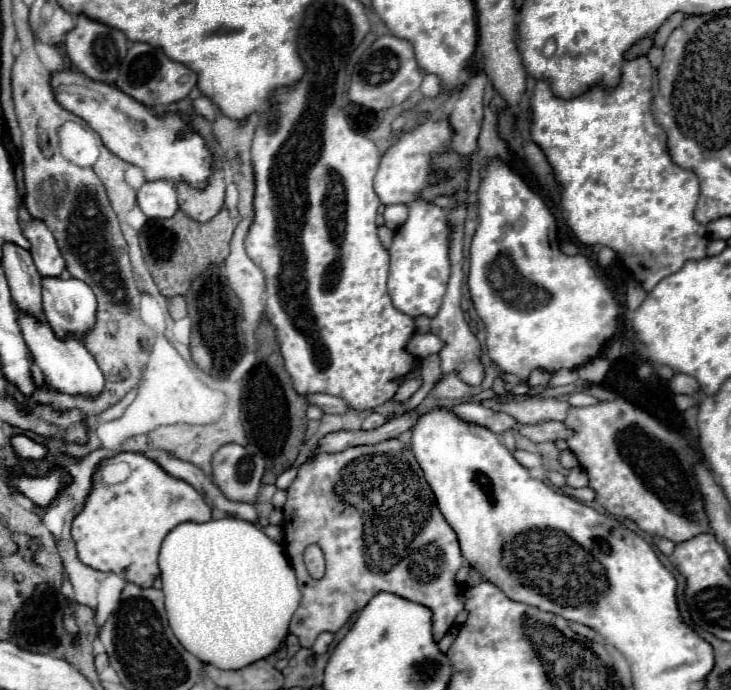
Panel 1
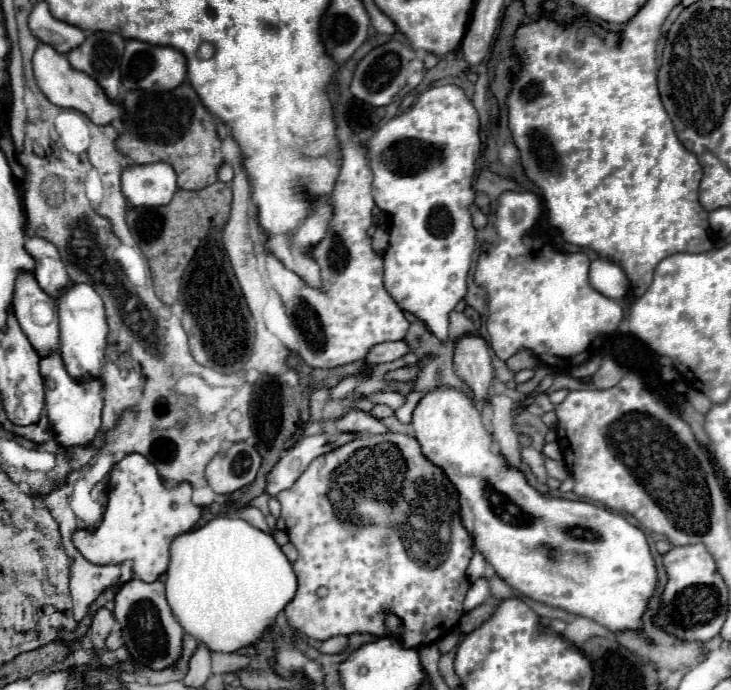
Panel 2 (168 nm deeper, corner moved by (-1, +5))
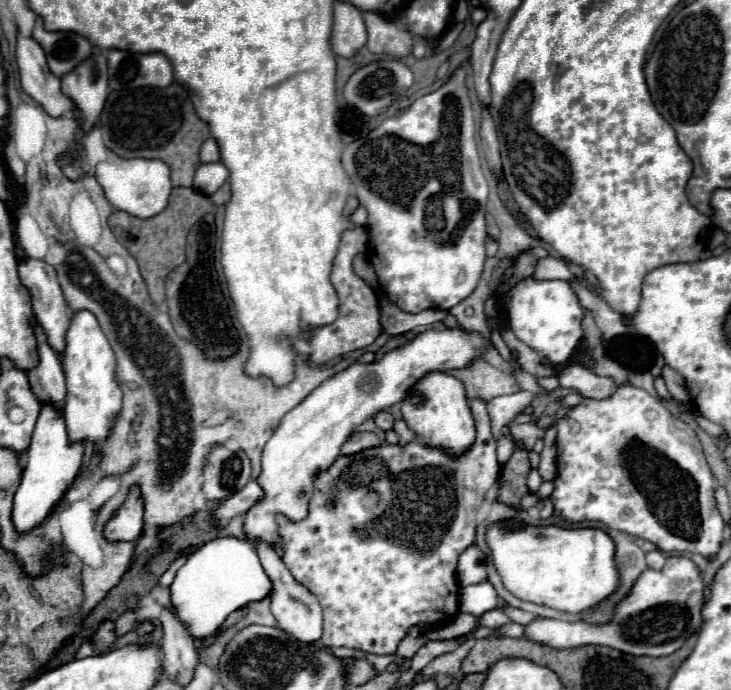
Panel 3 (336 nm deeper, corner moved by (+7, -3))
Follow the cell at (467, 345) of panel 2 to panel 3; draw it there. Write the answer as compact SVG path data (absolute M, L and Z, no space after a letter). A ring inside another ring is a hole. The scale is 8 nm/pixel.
M470 400L470 408L476 420L476 440L464 454L450 456L442 448L426 446L420 440L414 440L406 446L400 444L382 444L352 456L338 456L338 460L330 466L330 470L322 472L314 480L314 496L308 506L308 516L300 522L290 522L284 516L278 516L280 536L284 544L284 560L290 568L296 582L304 584L310 592L314 592L320 600L320 606L324 610L324 636L320 638L320 644L326 648L334 646L348 646L358 648L368 654L394 654L400 640L406 636L408 628L416 624L448 624L454 620L458 612L458 582L456 582L456 564L460 552L464 552L470 544L474 544L476 536L476 510L482 504L486 492L494 486L494 482L500 476L500 464L496 460L496 438L490 432L490 418L486 412L484 400Z

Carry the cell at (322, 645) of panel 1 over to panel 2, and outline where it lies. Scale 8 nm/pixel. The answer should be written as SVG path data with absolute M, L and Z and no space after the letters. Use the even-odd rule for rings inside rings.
M332 636L332 638L324 640L318 650L320 650L322 654L336 654L336 652L340 652L344 646L346 646L346 638L344 638L344 636Z

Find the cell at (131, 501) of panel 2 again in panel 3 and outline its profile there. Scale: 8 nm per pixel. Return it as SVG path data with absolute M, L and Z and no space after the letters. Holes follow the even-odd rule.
M132 486L128 500L118 510L118 514L108 520L104 534L112 542L138 540L142 536L142 498L136 486Z

